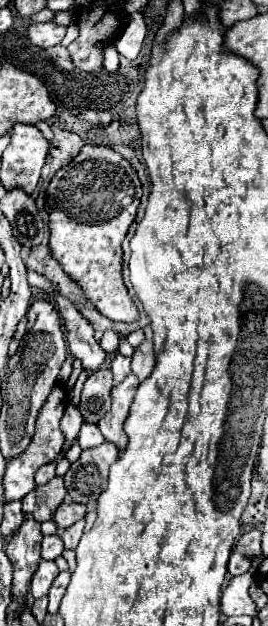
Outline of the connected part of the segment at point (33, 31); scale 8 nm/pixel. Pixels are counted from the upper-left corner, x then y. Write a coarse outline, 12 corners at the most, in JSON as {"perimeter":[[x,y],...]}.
{"perimeter":[[35,23],[29,39],[37,47],[63,41],[67,25]]}

